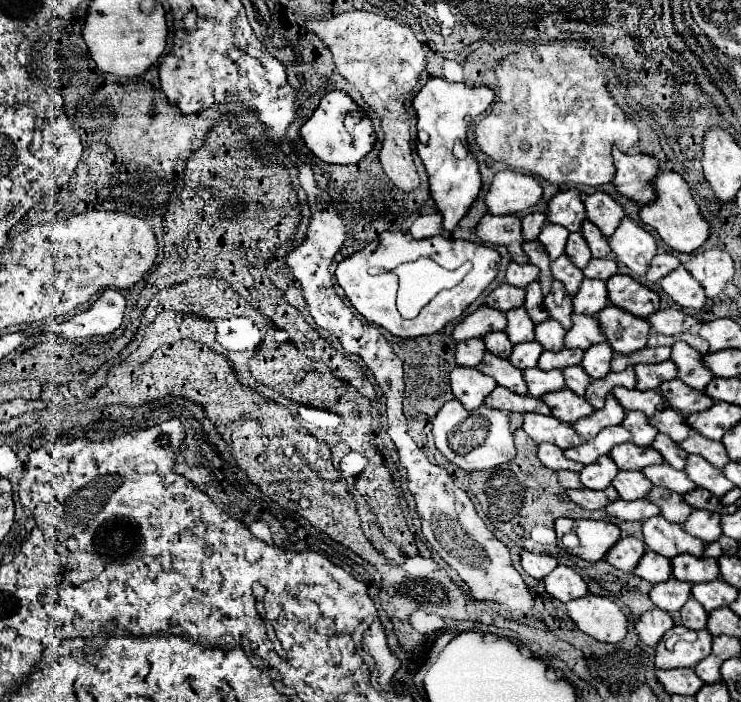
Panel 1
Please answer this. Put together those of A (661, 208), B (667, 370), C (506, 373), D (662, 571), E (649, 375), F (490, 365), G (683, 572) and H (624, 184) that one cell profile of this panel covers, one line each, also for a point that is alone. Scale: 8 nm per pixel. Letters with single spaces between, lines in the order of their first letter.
A
B E
C F
D
G
H

